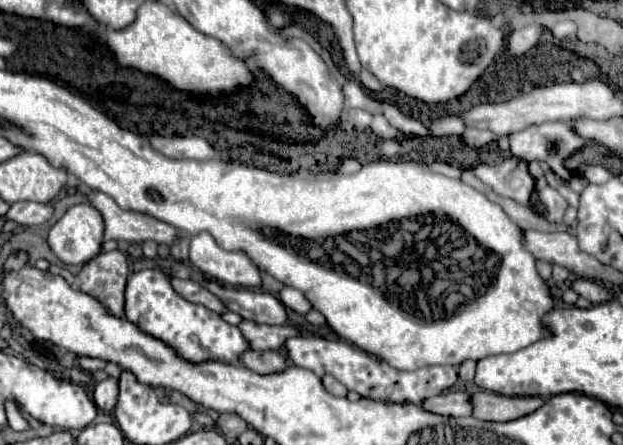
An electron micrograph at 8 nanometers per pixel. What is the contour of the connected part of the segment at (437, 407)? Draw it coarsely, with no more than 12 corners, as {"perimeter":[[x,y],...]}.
{"perimeter":[[466,391],[430,397],[422,407],[438,415],[472,415]]}

